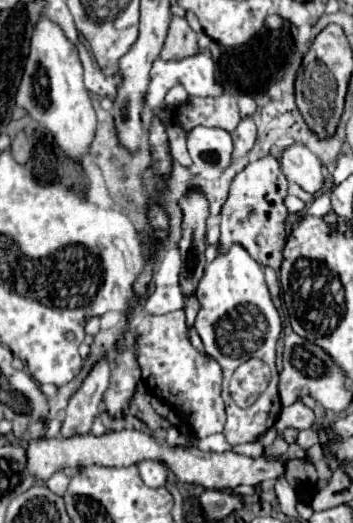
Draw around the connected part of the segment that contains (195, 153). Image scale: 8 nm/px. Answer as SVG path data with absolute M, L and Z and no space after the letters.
M198 126L188 134L188 152L194 166L218 164L218 168L228 168L232 164L232 134L222 128Z

